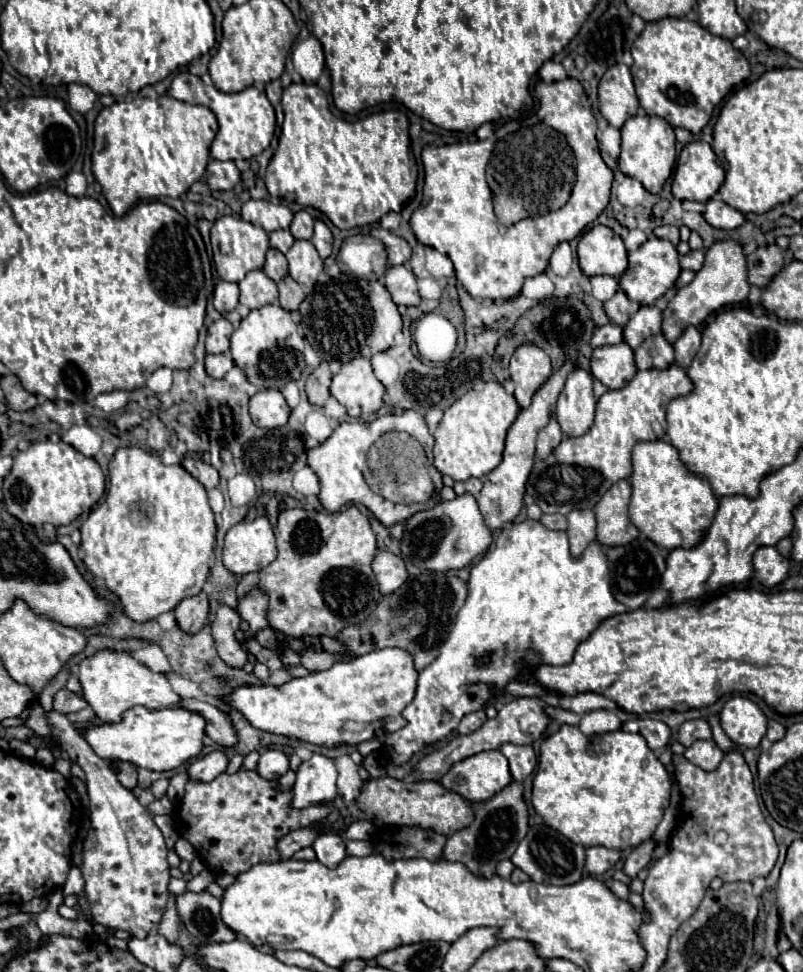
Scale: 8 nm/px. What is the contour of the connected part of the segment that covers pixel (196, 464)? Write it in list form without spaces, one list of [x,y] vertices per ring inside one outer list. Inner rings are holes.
[[[183,458],[183,462],[181,462],[181,466],[193,476],[193,478],[197,478],[207,490],[213,490],[215,486],[217,486],[217,482],[219,482],[219,476],[217,476],[217,470],[213,468],[213,466],[209,466],[209,464],[205,464],[205,462],[201,462],[201,460],[193,460],[193,458]]]

